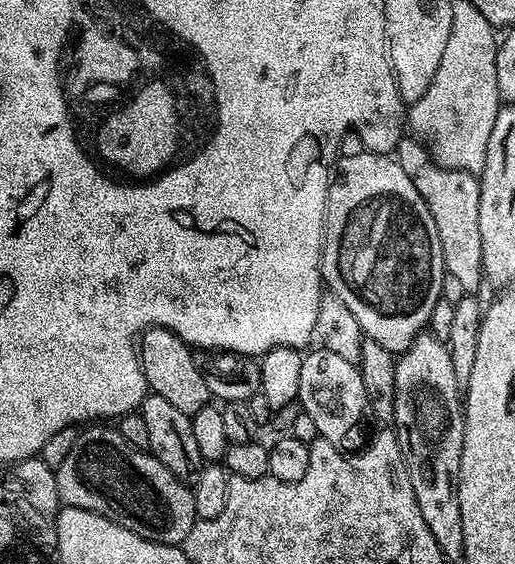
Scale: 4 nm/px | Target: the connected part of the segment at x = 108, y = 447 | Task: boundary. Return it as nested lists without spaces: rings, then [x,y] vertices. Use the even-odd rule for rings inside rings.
[[[91,425],[86,429],[80,430],[77,441],[73,445],[73,449],[69,449],[69,454],[65,456],[65,461],[61,461],[58,467],[54,468],[55,480],[57,481],[57,493],[59,494],[60,504],[76,507],[77,509],[85,509],[97,513],[101,517],[105,517],[109,521],[113,521],[117,525],[121,525],[125,529],[129,529],[133,533],[137,533],[137,537],[145,537],[154,543],[169,543],[172,545],[182,545],[185,537],[189,533],[189,529],[193,529],[197,518],[195,513],[195,493],[194,490],[184,480],[178,479],[173,473],[169,473],[169,469],[165,469],[165,465],[161,465],[161,461],[157,461],[157,457],[152,455],[150,450],[142,447],[134,447],[125,437],[119,435],[118,430],[111,431],[107,425]]]

